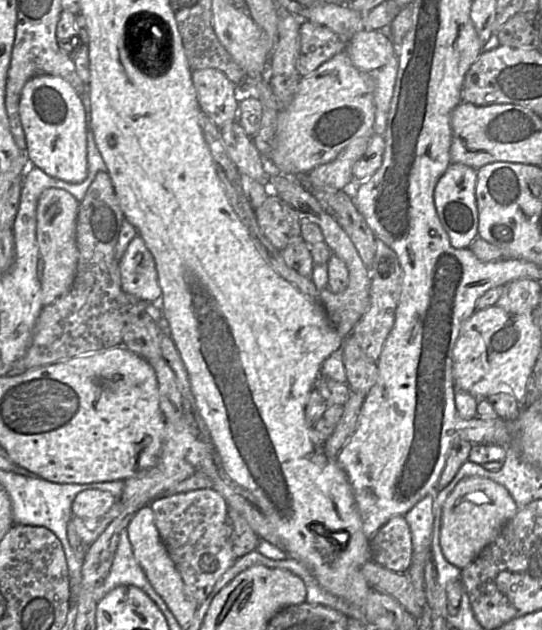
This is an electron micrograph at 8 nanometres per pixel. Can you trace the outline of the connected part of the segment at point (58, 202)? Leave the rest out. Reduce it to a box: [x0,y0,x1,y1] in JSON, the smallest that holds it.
[36,188,79,306]

